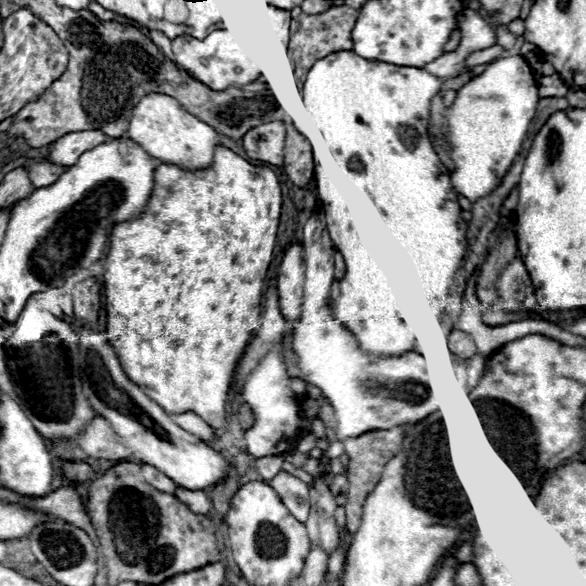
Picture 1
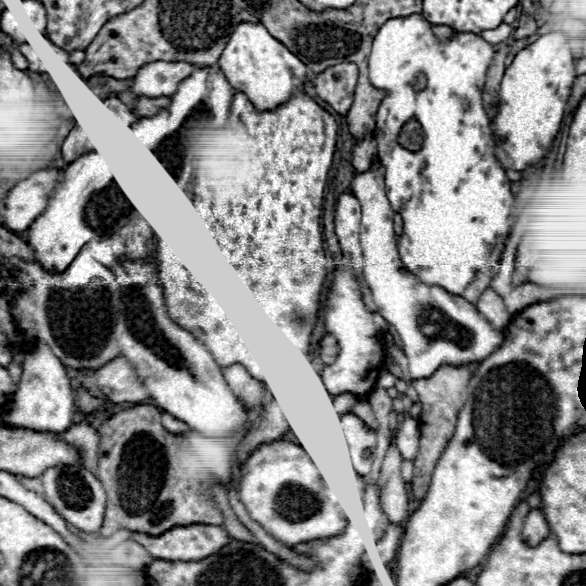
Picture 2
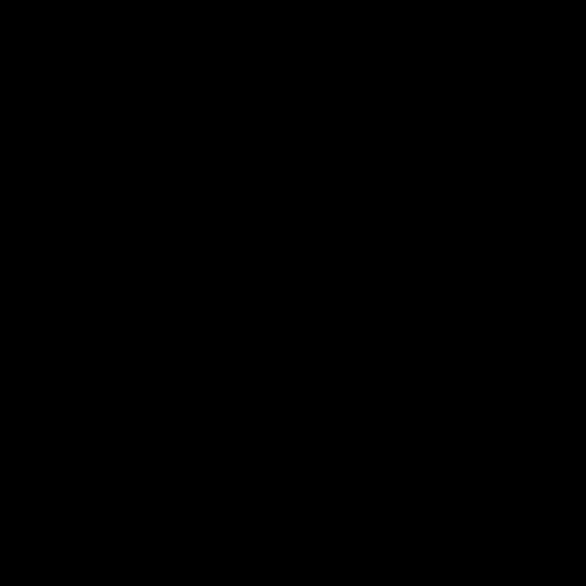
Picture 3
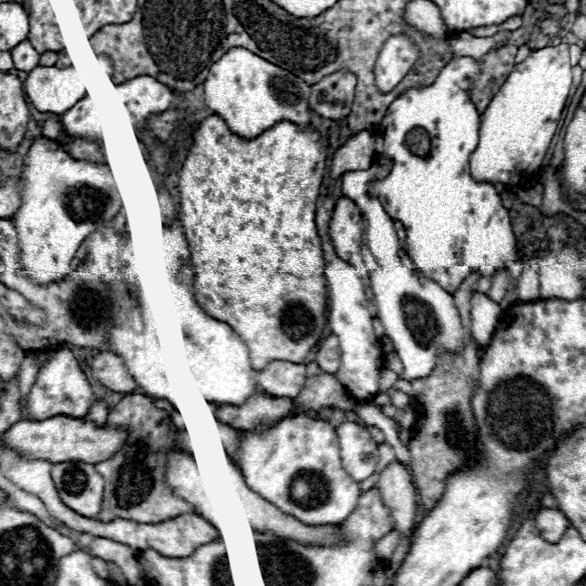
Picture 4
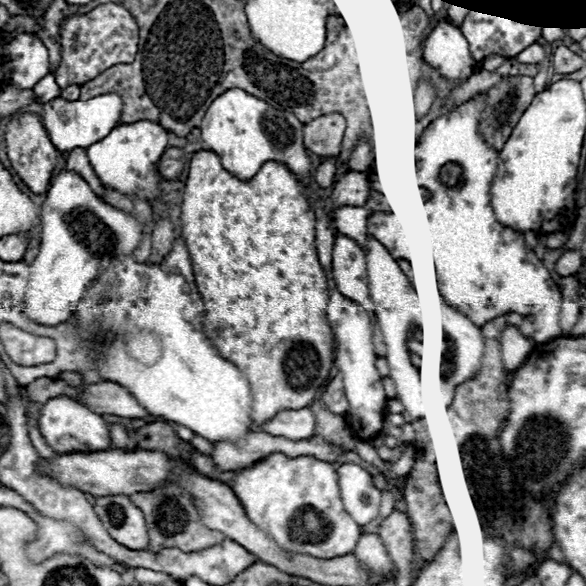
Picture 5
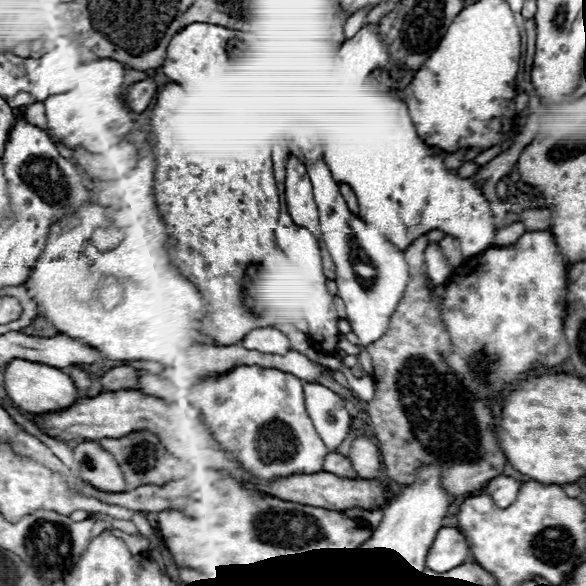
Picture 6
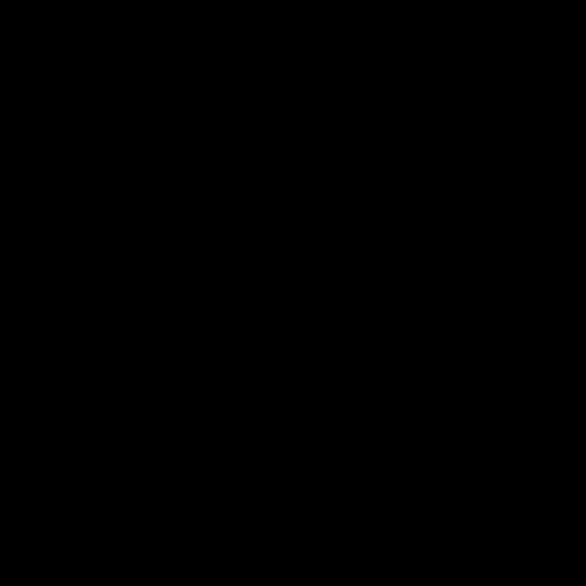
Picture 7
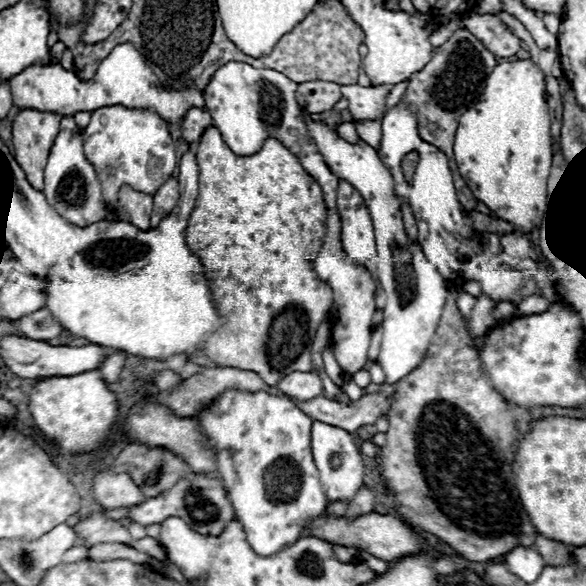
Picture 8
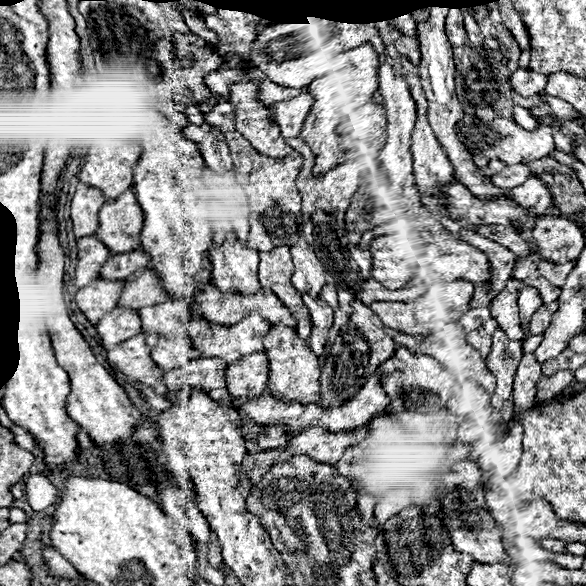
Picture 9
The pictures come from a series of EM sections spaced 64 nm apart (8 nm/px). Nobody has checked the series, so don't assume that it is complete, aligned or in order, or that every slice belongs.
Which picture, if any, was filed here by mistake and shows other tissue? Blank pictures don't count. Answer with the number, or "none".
9

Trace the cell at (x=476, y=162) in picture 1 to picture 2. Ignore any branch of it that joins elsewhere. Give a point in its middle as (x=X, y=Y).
(x=534, y=90)

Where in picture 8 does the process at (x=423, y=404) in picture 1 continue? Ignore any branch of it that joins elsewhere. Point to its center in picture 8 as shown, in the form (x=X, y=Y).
(x=416, y=296)

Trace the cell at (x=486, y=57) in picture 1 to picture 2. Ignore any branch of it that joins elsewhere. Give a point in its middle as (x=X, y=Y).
(x=528, y=26)

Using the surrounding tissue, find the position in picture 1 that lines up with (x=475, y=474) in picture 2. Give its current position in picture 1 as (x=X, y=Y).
(x=401, y=518)

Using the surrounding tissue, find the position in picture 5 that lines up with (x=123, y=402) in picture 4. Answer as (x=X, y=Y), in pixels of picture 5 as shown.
(x=144, y=435)

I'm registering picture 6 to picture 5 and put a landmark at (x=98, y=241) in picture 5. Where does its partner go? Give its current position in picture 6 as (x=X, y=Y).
(x=62, y=194)

